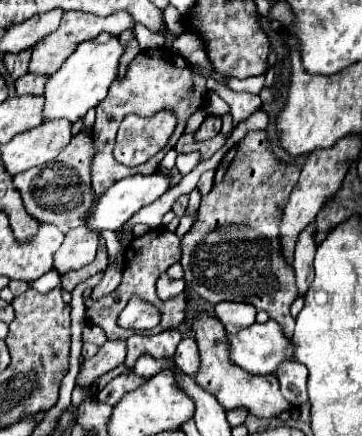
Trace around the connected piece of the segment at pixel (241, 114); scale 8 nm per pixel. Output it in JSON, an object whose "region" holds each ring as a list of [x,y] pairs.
{"region":[[[206,78],[208,90],[215,91],[230,107],[230,114],[233,118],[233,128],[247,119],[262,105],[259,95],[245,92],[235,92],[222,83],[217,83],[212,78]]]}

